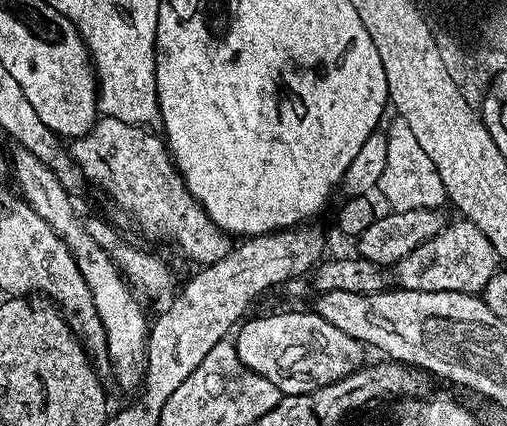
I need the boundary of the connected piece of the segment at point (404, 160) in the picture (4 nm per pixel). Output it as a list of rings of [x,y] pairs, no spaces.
[[[392,118],[391,128],[386,128],[385,134],[389,141],[389,157],[385,161],[385,173],[379,178],[378,194],[383,194],[397,211],[421,209],[422,207],[442,208],[447,199],[447,191],[443,187],[441,177],[429,161],[429,153],[421,149],[417,137],[413,137],[413,129],[404,119]]]

